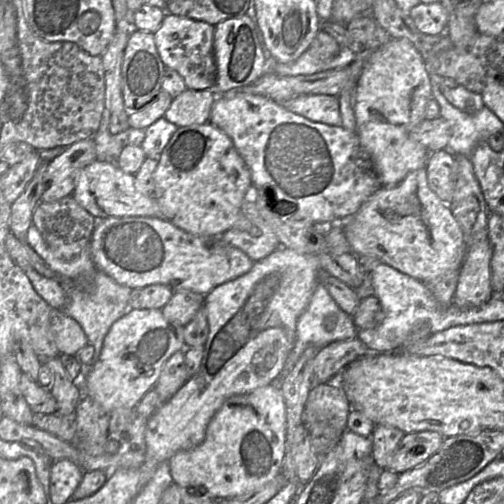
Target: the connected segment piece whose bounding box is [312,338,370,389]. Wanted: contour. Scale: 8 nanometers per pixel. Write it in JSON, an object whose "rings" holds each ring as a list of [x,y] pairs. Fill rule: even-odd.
{"rings":[[[362,340],[336,341],[319,350],[313,363],[312,389],[328,383],[350,363],[370,353]]]}

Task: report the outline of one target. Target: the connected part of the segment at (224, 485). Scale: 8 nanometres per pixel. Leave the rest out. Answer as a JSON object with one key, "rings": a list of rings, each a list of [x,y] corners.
{"rings":[[[269,384],[232,396],[209,422],[203,442],[168,460],[173,482],[217,500],[257,491],[281,472],[285,439],[285,404],[278,385]]]}

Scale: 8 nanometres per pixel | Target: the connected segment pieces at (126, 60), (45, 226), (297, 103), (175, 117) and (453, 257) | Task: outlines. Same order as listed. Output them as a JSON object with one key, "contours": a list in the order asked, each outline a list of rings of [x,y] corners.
{"contours":[[[[134,30],[128,40],[122,64],[122,94],[124,105],[129,112],[141,109],[158,94],[165,70],[156,48],[154,34]]],[[[67,196],[54,202],[41,202],[33,213],[32,225],[41,233],[57,258],[72,260],[89,244],[95,227],[95,217],[72,196]]],[[[301,95],[282,104],[289,111],[310,121],[341,126],[339,98],[335,95]]],[[[186,89],[173,99],[164,118],[178,128],[209,121],[216,98],[213,90]]],[[[426,168],[409,172],[397,185],[381,186],[355,214],[339,223],[342,224],[351,252],[357,257],[363,255],[376,257],[381,263],[424,284],[449,272],[460,272],[466,257],[463,231],[449,205],[442,202],[429,187]]]]}

